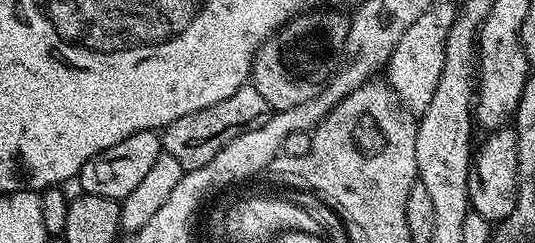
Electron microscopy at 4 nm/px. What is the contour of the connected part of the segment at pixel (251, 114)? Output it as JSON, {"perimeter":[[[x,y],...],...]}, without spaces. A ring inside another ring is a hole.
{"perimeter":[[[251,82],[243,84],[230,98],[222,98],[222,102],[214,102],[214,106],[206,106],[206,110],[198,110],[194,114],[186,114],[174,122],[167,124],[162,130],[162,148],[170,158],[175,158],[184,169],[206,166],[226,142],[238,138],[238,134],[246,134],[246,130],[258,130],[272,117],[273,109],[258,94]]]}

